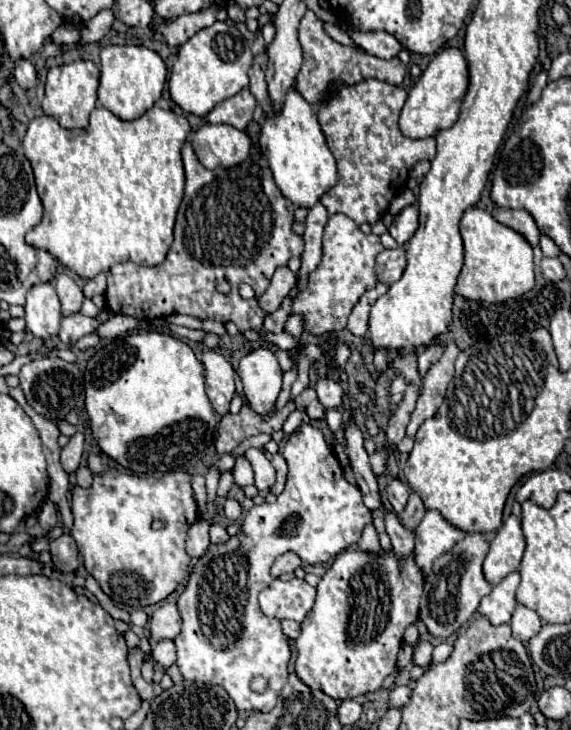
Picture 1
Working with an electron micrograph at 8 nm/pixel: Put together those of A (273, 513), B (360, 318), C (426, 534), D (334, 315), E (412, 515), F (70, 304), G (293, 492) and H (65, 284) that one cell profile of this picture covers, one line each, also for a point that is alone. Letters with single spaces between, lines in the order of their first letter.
A G
B
C
D
E
F H

